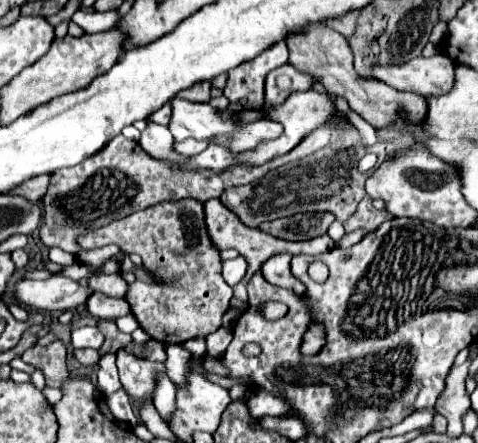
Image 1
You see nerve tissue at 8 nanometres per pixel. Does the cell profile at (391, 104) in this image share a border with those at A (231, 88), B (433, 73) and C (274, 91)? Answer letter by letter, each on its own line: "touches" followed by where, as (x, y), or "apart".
A: touches (287, 49)
B: touches (401, 90)
C: touches (303, 70)

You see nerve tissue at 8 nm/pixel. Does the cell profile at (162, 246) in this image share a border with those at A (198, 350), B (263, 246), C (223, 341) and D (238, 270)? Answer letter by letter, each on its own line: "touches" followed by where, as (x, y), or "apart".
A: touches (191, 338)
B: touches (206, 228)
C: touches (212, 332)
D: touches (223, 276)

